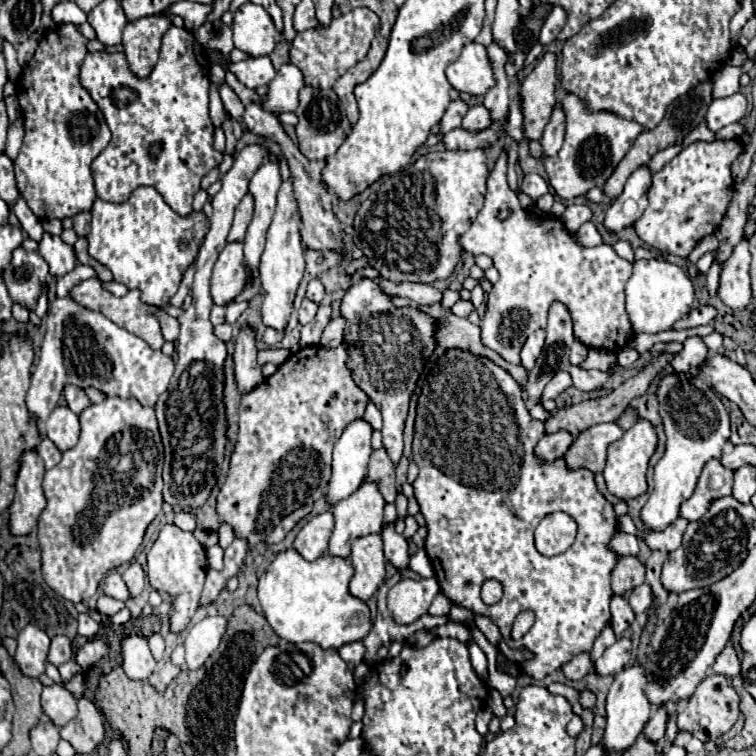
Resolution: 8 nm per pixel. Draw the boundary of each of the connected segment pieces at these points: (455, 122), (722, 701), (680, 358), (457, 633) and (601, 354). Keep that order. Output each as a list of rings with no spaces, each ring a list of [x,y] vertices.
[[[455,100],[455,102],[451,102],[449,104],[449,108],[447,108],[447,112],[445,112],[445,116],[441,118],[441,134],[445,134],[445,132],[449,132],[449,130],[453,130],[453,128],[459,128],[461,126],[461,120],[463,120],[463,116],[467,114],[467,110],[469,110],[471,106],[469,106],[469,102],[465,102],[465,100]]]
[[[713,674],[713,676],[707,676],[699,684],[699,688],[693,692],[691,700],[687,700],[685,710],[679,712],[679,716],[677,716],[677,726],[679,726],[679,730],[691,732],[701,742],[709,742],[709,740],[717,740],[725,732],[729,732],[731,726],[735,724],[737,716],[739,716],[739,696],[737,696],[737,692],[731,688],[731,682],[729,682],[727,676]]]
[[[689,336],[685,342],[683,342],[683,350],[679,354],[673,356],[671,360],[671,366],[677,370],[677,372],[687,372],[689,368],[701,364],[707,356],[707,346],[703,342],[701,336]]]
[[[445,624],[445,626],[437,626],[431,628],[430,632],[433,636],[457,638],[457,640],[461,640],[461,642],[467,642],[467,640],[471,638],[469,630],[467,630],[465,626],[461,626],[461,624]]]
[[[591,348],[589,350],[589,356],[585,358],[585,362],[581,364],[583,370],[591,370],[591,368],[599,368],[599,370],[609,370],[611,364],[615,364],[617,356],[613,352],[607,352],[607,350],[595,350]]]

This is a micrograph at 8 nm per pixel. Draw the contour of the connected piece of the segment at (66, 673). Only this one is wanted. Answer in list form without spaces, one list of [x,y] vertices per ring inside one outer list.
[[[69,660],[69,662],[65,662],[65,664],[61,664],[61,666],[59,666],[61,682],[69,682],[77,672],[79,672],[79,666],[77,666],[73,660]]]

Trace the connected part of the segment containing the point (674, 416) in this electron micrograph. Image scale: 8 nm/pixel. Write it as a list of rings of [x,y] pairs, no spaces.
[[[677,372],[661,376],[657,402],[667,442],[663,458],[655,464],[655,490],[641,510],[641,518],[649,530],[663,530],[679,516],[679,504],[693,494],[703,466],[723,454],[723,446],[731,436],[729,414],[711,384],[701,376],[683,378]]]

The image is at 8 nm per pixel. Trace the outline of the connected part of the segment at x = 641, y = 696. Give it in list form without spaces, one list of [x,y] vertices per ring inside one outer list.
[[[639,662],[627,666],[619,674],[615,674],[615,680],[607,694],[607,728],[605,728],[605,736],[601,740],[601,744],[605,748],[623,752],[625,748],[629,748],[635,742],[637,734],[643,732],[643,726],[647,724],[647,720],[651,716],[651,702],[647,700],[647,696],[643,692],[645,686],[647,686],[647,672],[645,672],[643,664],[639,664]]]

